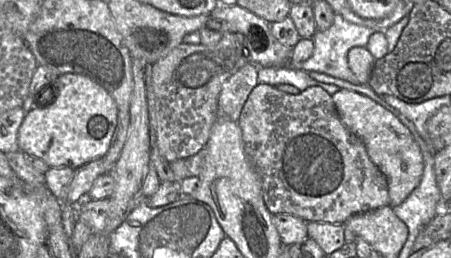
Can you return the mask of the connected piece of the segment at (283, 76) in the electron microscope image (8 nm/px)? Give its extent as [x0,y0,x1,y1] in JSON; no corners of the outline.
[258,65,340,95]

